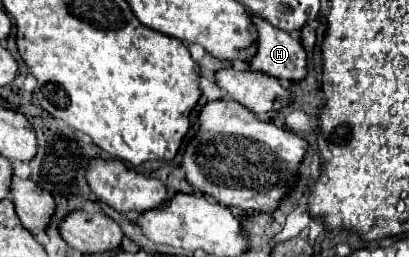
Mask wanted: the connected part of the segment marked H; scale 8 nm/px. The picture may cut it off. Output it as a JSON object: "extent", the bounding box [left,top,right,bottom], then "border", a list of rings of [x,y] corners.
{"extent":[250,17,308,81],"border":[[[254,17],[254,25],[258,29],[258,53],[250,61],[250,67],[280,81],[304,81],[308,75],[308,63],[300,39],[272,27],[260,17]]]}

